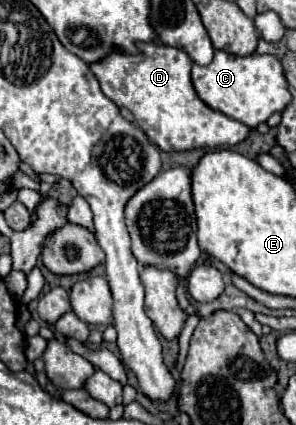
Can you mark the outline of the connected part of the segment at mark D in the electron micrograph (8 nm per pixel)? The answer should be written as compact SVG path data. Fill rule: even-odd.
M162 42L138 44L140 54L110 54L104 62L90 64L102 92L116 104L134 114L136 124L164 152L186 152L198 148L236 146L244 142L250 128L204 104L190 80L192 60L188 54Z

